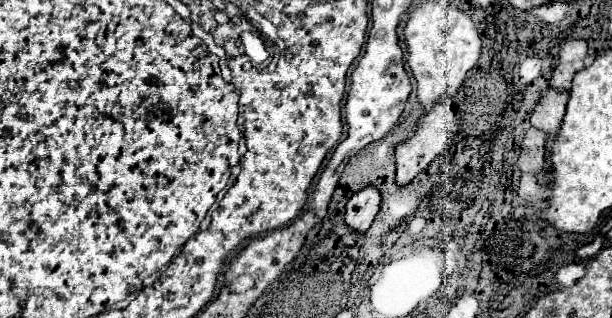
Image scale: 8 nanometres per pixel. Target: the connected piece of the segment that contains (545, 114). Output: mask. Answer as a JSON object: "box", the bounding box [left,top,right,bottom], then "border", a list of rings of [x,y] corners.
{"box":[531,90,569,140],"border":[[[547,90],[531,116],[531,124],[537,130],[543,130],[551,140],[555,140],[557,132],[561,130],[561,124],[565,118],[565,108],[567,108],[567,98],[569,96],[565,96],[565,94]]]}

